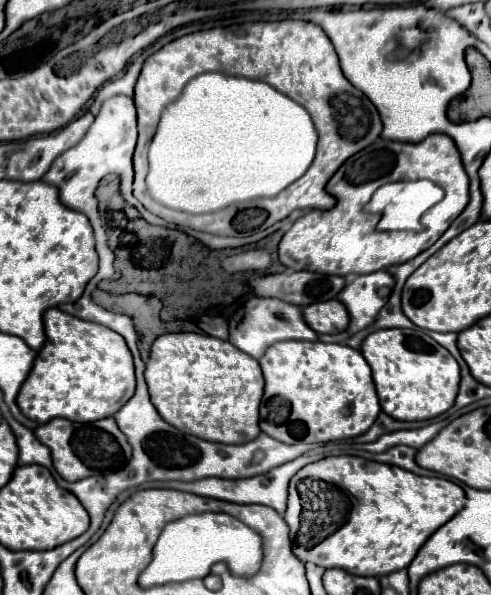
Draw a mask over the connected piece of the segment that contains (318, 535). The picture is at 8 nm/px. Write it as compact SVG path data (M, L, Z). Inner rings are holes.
M340 455L314 461L292 477L284 519L290 527L292 551L300 561L382 577L406 569L428 537L464 503L464 489L446 477L420 477L396 465Z

